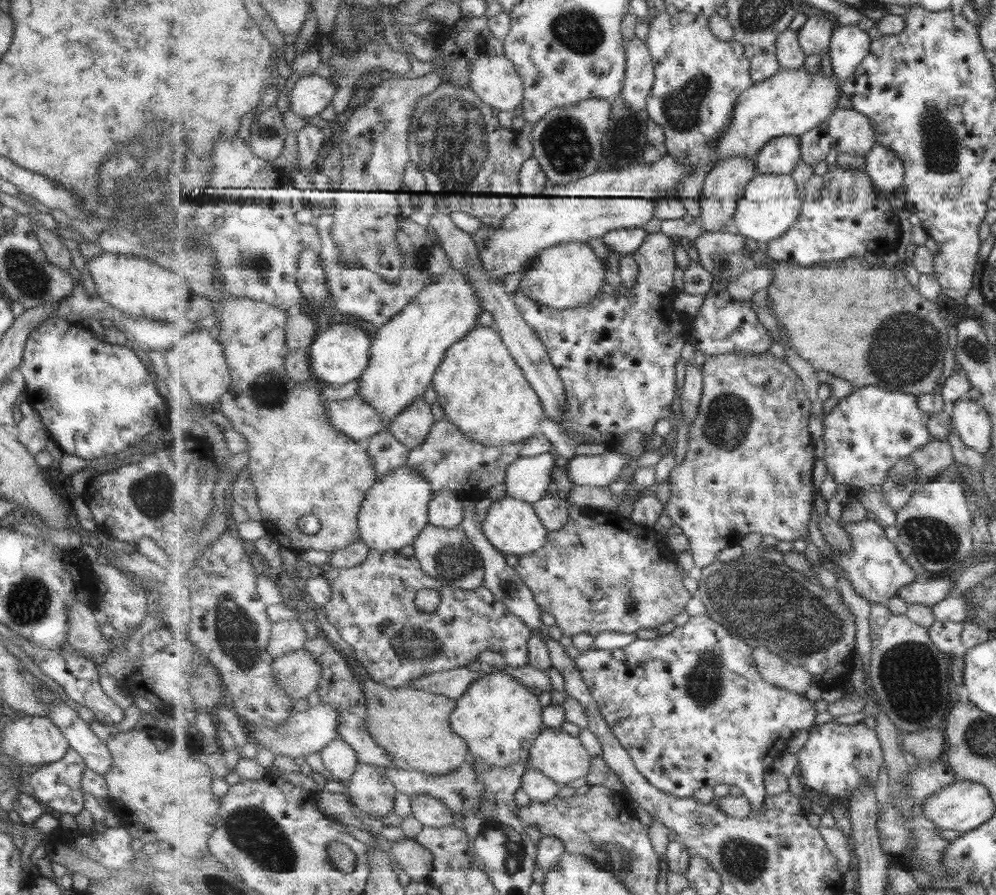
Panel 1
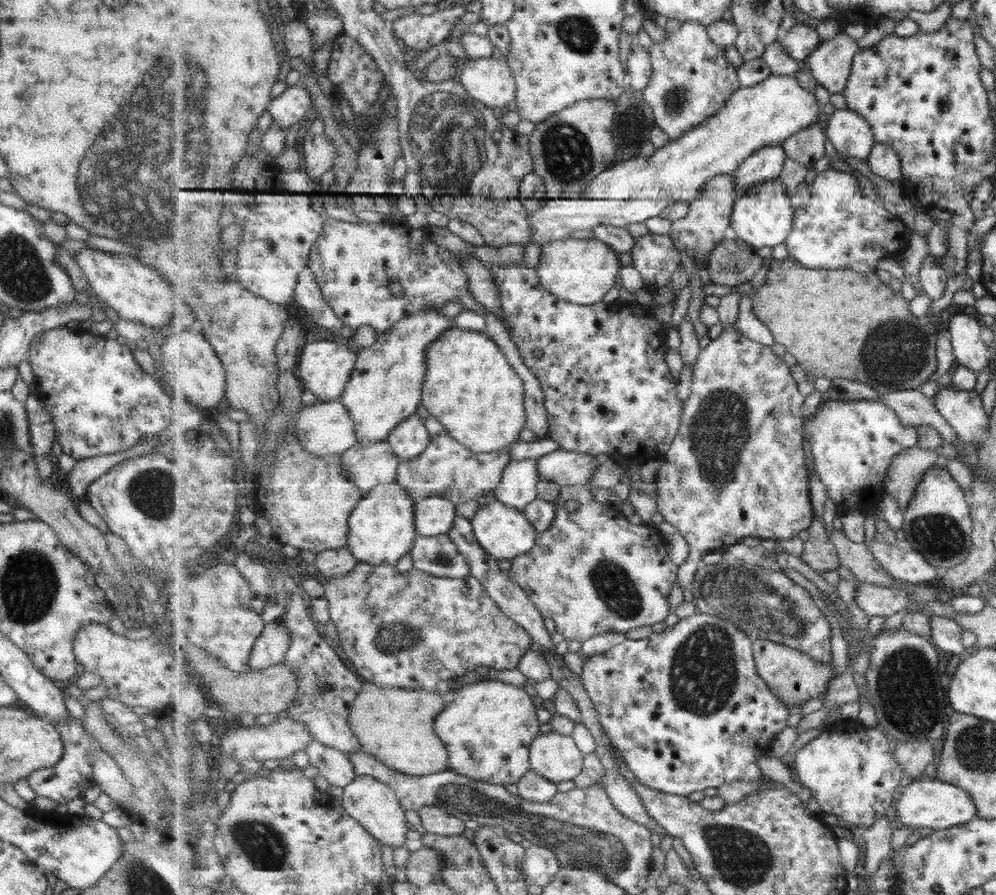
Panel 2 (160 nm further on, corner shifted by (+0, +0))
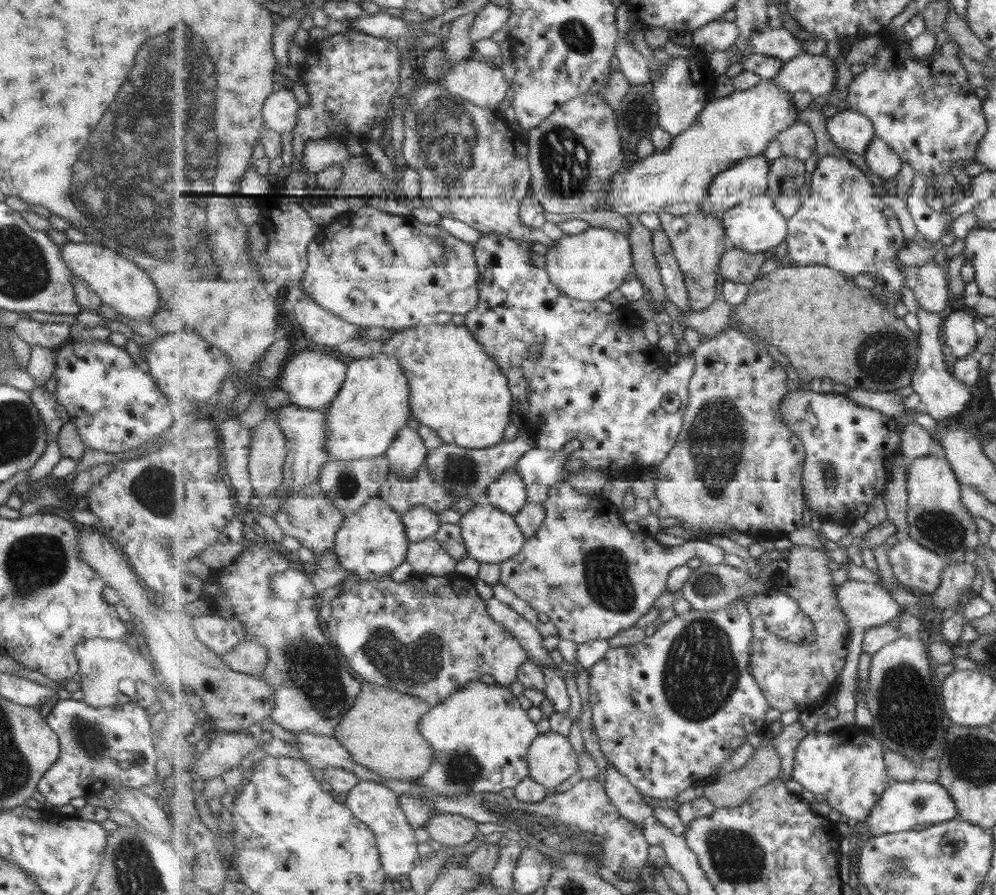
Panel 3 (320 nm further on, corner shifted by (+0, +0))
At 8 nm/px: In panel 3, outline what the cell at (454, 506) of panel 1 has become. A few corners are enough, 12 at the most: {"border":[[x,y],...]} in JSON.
{"border":[[424,504],[402,515],[411,543],[433,538],[440,512]]}

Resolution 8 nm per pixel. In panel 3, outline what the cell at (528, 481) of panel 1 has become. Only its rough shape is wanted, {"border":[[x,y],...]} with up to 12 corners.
{"border":[[516,469],[489,486],[486,502],[517,515],[527,484]]}

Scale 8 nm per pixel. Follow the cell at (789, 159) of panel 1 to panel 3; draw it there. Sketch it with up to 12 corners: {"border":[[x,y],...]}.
{"border":[[740,160],[696,207],[719,214],[768,191],[771,160]]}

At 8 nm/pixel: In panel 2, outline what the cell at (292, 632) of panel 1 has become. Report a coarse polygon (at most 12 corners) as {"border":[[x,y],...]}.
{"border":[[267,623],[251,651],[250,666],[283,663],[292,636],[287,625]]}

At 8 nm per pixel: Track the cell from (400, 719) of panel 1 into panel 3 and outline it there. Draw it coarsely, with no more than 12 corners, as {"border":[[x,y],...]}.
{"border":[[364,681],[336,728],[361,766],[418,779],[433,706]]}

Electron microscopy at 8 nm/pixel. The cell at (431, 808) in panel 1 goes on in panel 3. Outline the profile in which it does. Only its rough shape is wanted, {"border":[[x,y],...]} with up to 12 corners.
{"border":[[439,813],[429,821],[430,839],[444,847],[473,842],[477,822]]}

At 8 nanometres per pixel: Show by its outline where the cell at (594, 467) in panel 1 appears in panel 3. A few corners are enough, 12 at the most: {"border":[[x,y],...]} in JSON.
{"border":[[571,440],[559,451],[535,448],[516,464],[526,484],[566,481],[565,460],[581,447]]}

